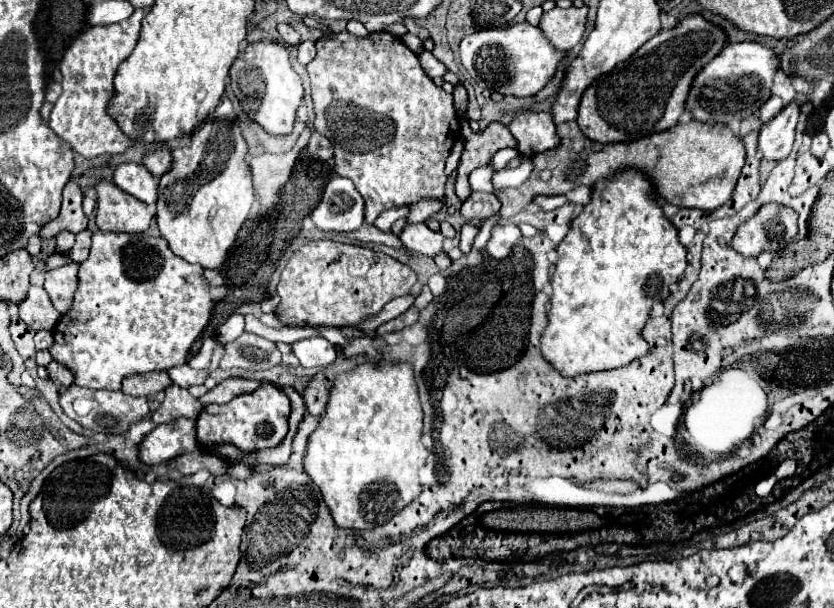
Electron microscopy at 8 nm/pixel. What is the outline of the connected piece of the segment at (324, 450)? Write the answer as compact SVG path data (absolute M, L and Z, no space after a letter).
M365 363L337 377L329 395L325 417L309 435L303 459L303 469L319 487L337 527L355 531L375 529L385 525L395 513L419 497L419 467L425 465L429 455L421 443L421 431L423 411L413 379L413 367L409 363L391 363L387 367Z

